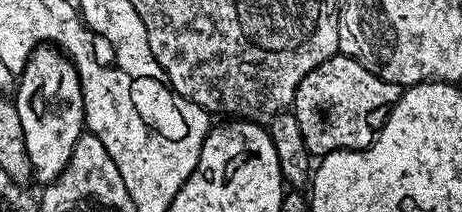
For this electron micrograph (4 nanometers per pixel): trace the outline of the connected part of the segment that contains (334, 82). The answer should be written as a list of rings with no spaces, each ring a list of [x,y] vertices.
[[[335,55],[320,63],[320,67],[308,71],[304,79],[300,79],[300,87],[296,87],[292,112],[296,123],[300,123],[300,135],[304,135],[308,151],[315,158],[321,159],[338,149],[367,149],[381,130],[390,108],[402,98],[402,90],[403,86],[372,75],[372,71],[365,69],[356,59]]]

